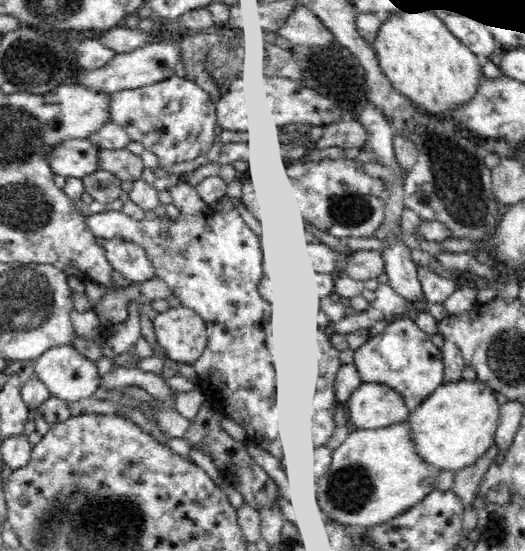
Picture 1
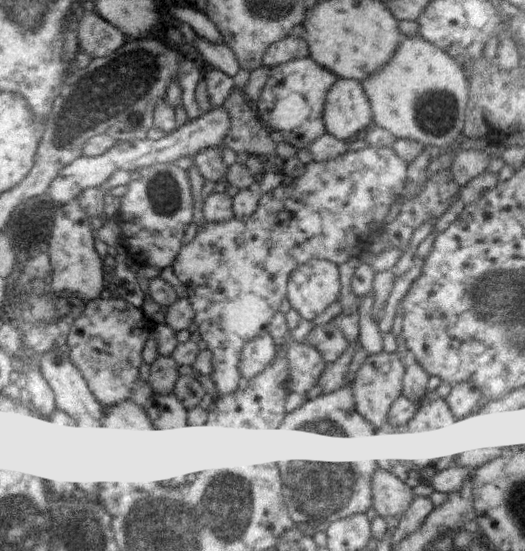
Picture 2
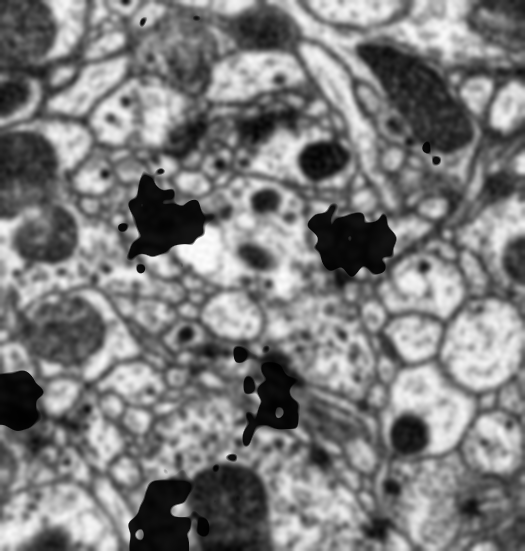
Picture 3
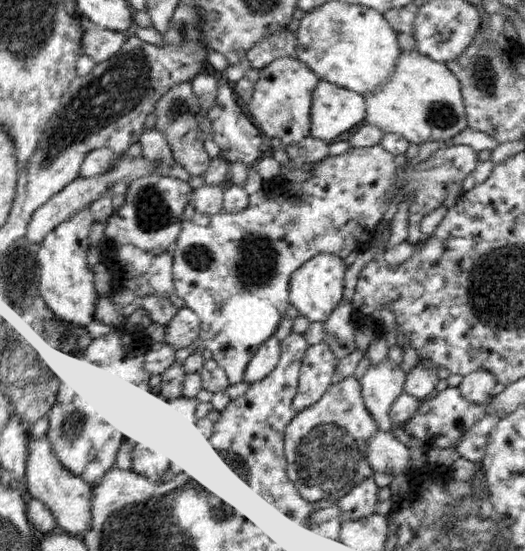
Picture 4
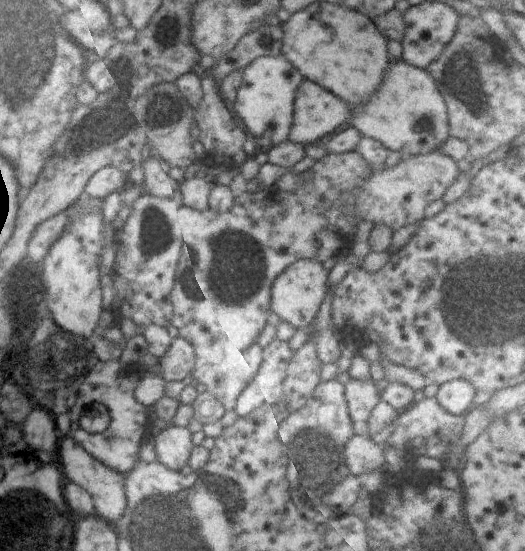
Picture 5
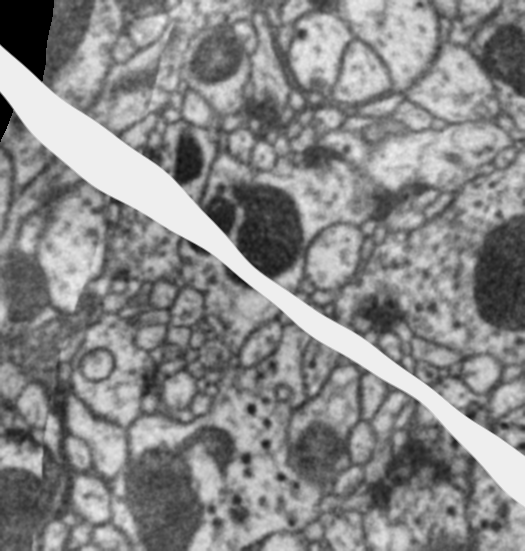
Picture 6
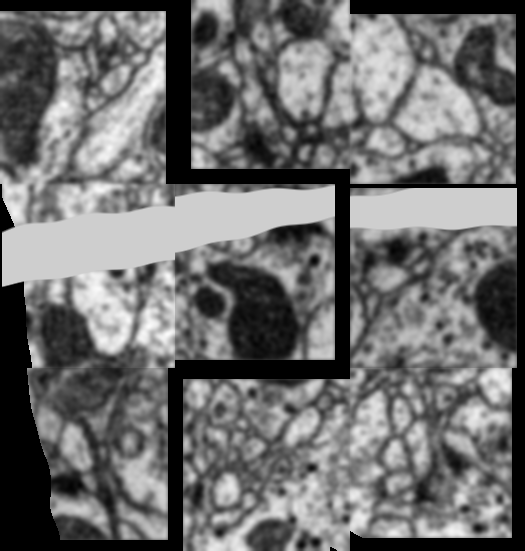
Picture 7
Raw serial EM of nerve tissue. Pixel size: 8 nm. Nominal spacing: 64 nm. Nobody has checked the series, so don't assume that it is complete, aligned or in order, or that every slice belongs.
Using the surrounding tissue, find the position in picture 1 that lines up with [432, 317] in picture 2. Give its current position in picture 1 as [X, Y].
[109, 444]

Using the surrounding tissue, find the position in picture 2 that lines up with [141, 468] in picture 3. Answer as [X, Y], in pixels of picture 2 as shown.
[463, 378]

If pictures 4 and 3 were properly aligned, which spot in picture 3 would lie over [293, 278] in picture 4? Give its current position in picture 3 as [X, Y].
[242, 293]

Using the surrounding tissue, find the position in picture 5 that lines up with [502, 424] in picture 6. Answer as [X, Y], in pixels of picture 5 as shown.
[478, 448]

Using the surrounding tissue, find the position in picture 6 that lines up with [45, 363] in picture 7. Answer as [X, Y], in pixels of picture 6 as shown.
[8, 315]

